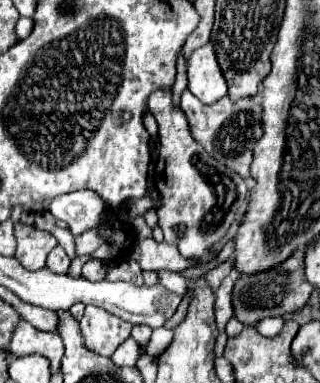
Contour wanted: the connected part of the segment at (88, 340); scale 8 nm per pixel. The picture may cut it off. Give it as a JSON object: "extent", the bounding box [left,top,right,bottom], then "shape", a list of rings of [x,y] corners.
{"extent":[81,305,133,357],"shape":[[[87,305],[85,315],[81,319],[81,335],[83,335],[83,345],[91,347],[97,355],[109,357],[131,333],[133,325],[95,307]]]}

